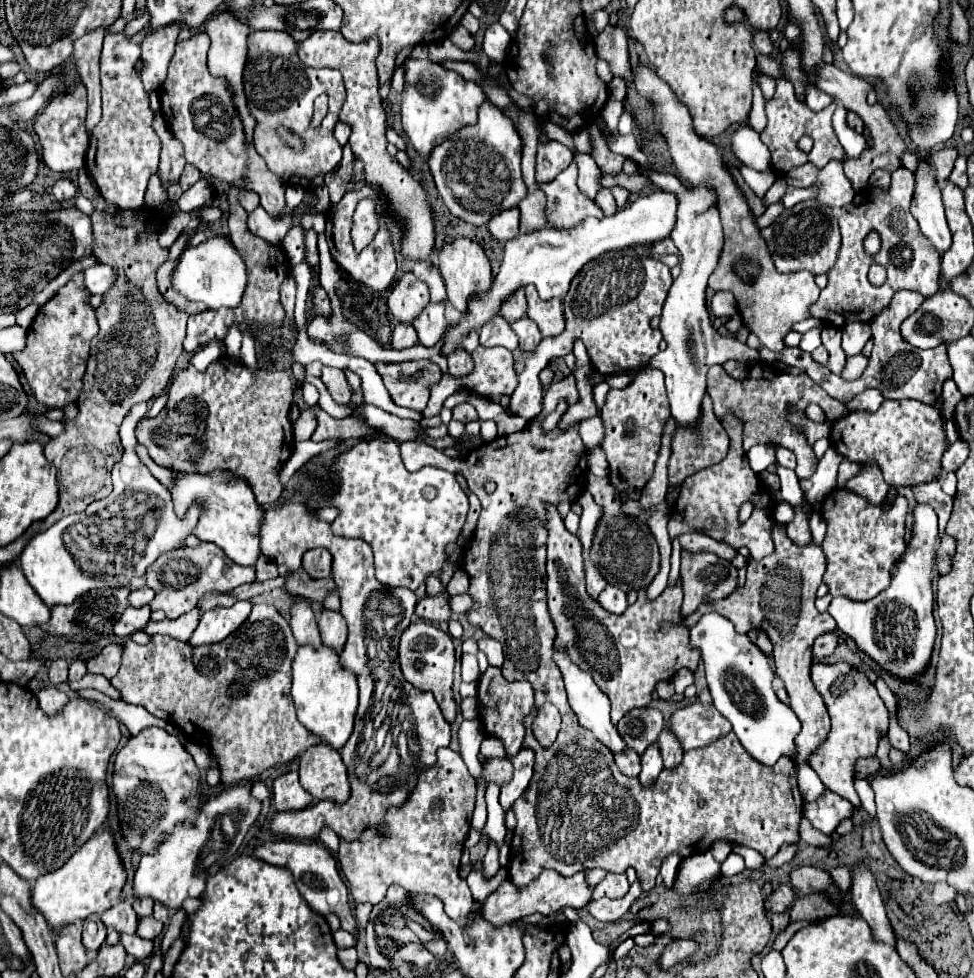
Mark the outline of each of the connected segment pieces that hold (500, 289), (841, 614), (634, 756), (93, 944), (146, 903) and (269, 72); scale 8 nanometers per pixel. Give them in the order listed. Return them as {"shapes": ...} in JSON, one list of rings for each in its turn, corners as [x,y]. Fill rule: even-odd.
{"shapes":[[[[654,191],[646,197],[638,197],[632,205],[626,205],[624,209],[616,211],[610,217],[604,219],[594,219],[586,217],[582,223],[574,225],[572,229],[556,230],[550,227],[532,231],[532,233],[520,233],[516,239],[508,241],[504,247],[504,259],[500,265],[500,271],[490,287],[490,291],[472,297],[468,303],[468,311],[462,313],[462,319],[458,325],[450,327],[444,335],[444,349],[442,353],[448,355],[452,353],[460,343],[462,337],[468,335],[468,331],[484,325],[492,317],[498,315],[500,303],[514,293],[514,289],[524,287],[528,283],[534,283],[542,299],[558,297],[562,299],[566,295],[566,289],[570,287],[570,281],[574,279],[574,273],[586,265],[586,261],[612,251],[612,249],[622,249],[628,245],[644,245],[644,243],[656,243],[662,241],[670,235],[670,229],[674,227],[676,221],[676,197],[666,191]],[[544,253],[544,255],[538,255]],[[550,253],[550,255],[546,255]]],[[[918,503],[912,513],[912,537],[906,543],[904,555],[890,569],[890,587],[864,603],[850,601],[846,597],[834,597],[828,609],[838,625],[838,631],[850,637],[858,651],[876,661],[882,671],[902,681],[916,681],[926,671],[936,639],[936,625],[932,617],[932,569],[934,553],[940,541],[938,517],[934,517],[934,509],[924,503]]],[[[626,749],[626,751],[616,753],[614,757],[616,757],[618,769],[624,775],[628,775],[628,777],[638,777],[640,775],[640,757],[638,757],[638,753],[634,753],[632,749]]],[[[98,921],[98,931],[96,931],[96,935],[90,935],[90,933],[86,933],[86,929],[84,929],[84,947],[86,949],[100,949],[100,945],[104,943],[104,939],[106,939],[106,927],[104,927],[104,923],[102,921]]],[[[134,899],[132,901],[132,907],[138,915],[152,915],[152,907],[154,907],[154,901],[152,899]]],[[[252,31],[248,35],[248,59],[246,59],[242,79],[244,79],[244,95],[246,95],[246,101],[248,101],[248,111],[256,119],[256,127],[254,127],[254,147],[256,147],[256,151],[264,157],[268,169],[274,175],[278,175],[278,179],[282,179],[286,185],[300,185],[302,189],[312,191],[312,189],[316,189],[318,185],[324,183],[324,175],[330,173],[342,159],[342,147],[334,139],[334,125],[338,121],[338,109],[342,107],[342,103],[346,99],[346,89],[344,89],[342,75],[338,71],[328,69],[328,67],[314,69],[314,67],[302,65],[302,61],[296,55],[296,47],[298,47],[298,43],[292,37],[288,37],[288,33],[282,33],[282,31]],[[322,93],[328,95],[328,113],[322,119],[320,127],[312,127],[312,103]],[[278,127],[286,127],[286,129],[294,131],[296,135],[300,135],[300,139],[304,141],[304,149],[296,151],[294,147],[286,145],[278,135]]]]}

